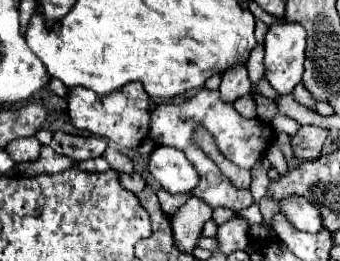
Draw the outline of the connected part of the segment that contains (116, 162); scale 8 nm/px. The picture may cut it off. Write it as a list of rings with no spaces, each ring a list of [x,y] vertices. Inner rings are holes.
[[[112,146],[106,148],[104,158],[106,158],[106,162],[108,162],[112,168],[116,168],[118,172],[124,172],[124,174],[132,174],[132,172],[134,172],[132,160],[130,160],[126,154],[122,154],[122,152],[118,152],[116,148],[112,148]]]

